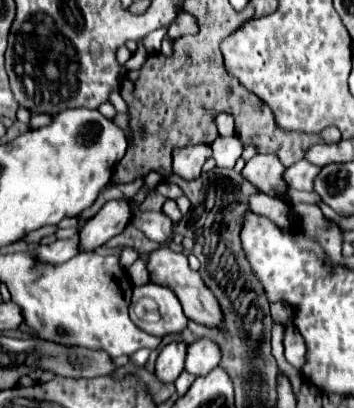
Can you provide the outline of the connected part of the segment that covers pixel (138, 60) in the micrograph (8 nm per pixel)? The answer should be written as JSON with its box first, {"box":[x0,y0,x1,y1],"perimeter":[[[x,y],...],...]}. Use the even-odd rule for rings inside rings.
{"box":[126,41,148,69],"perimeter":[[[138,41],[138,51],[132,55],[132,59],[126,63],[126,69],[138,69],[144,61],[146,61],[146,57],[148,57],[148,53],[146,53],[146,49],[142,47],[142,41]]]}

